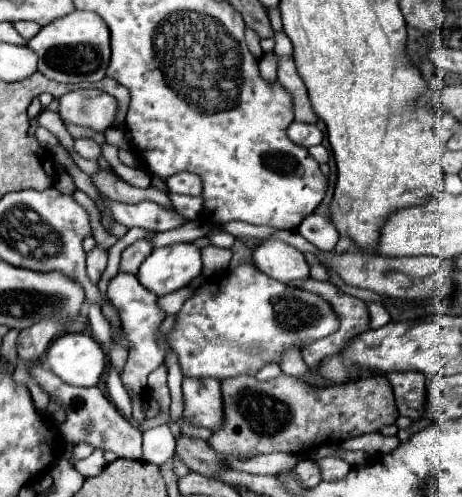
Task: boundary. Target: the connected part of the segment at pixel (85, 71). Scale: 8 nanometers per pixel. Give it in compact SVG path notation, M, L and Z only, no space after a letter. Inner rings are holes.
M73 11L55 23L45 25L29 43L39 55L39 73L59 83L95 83L105 77L105 69L109 65L109 29L105 21L97 13L89 11Z

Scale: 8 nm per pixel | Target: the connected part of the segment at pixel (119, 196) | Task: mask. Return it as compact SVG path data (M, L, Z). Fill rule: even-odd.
M99 171L95 177L93 177L93 183L97 185L97 189L115 199L115 201L123 201L123 203L141 203L141 201L153 201L165 209L171 209L173 211L173 205L169 203L169 197L167 193L161 193L153 187L147 187L147 189L139 189L139 187L133 187L125 181L121 181L117 175L109 173L109 171Z

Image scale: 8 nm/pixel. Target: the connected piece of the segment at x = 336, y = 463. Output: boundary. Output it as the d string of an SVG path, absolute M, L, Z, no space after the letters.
M337 457L319 459L319 467L321 467L321 475L325 481L341 479L351 471L351 465L347 465L343 459L337 459Z

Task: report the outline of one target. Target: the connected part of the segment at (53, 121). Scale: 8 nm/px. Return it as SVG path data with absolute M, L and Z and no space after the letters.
M43 109L41 111L41 115L37 117L37 121L43 125L43 127L47 127L57 139L59 139L59 143L69 151L69 153L75 153L75 141L73 141L73 137L69 135L69 131L65 129L65 125L63 125L63 121L59 119L59 115L57 113L53 113L53 111L49 111L49 109Z

